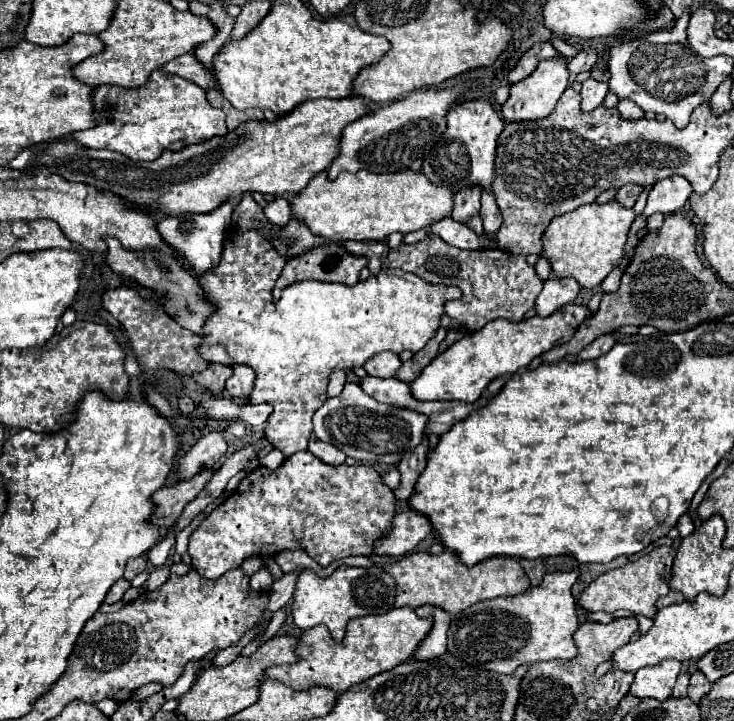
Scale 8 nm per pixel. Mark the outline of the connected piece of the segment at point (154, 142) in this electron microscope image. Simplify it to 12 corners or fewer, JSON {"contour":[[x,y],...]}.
{"contour":[[165,71],[93,91],[89,149],[155,161],[227,135],[205,89]]}

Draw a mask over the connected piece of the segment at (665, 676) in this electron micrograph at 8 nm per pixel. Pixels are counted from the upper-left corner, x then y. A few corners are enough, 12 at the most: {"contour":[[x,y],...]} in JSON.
{"contour":[[663,659],[635,673],[631,695],[665,701],[681,663]]}

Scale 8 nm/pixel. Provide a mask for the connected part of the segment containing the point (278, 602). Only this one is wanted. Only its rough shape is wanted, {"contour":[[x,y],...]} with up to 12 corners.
{"contour":[[301,567],[285,573],[271,587],[269,611],[291,601]]}

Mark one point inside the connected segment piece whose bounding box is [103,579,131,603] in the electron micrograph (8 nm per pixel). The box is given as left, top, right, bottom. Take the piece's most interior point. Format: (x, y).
(116, 592)

